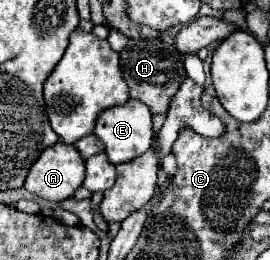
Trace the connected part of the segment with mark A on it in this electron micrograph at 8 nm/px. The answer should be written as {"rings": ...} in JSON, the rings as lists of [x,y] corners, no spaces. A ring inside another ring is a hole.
{"rings":[[[57,141],[37,157],[25,179],[25,189],[47,201],[69,199],[85,179],[85,159],[75,145]]]}

